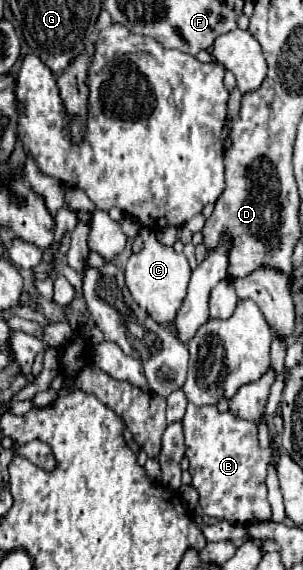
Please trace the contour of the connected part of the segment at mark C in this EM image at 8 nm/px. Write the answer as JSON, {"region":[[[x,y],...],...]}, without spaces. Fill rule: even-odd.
{"region":[[[141,230],[143,238],[143,248],[137,254],[131,254],[125,266],[125,282],[127,288],[133,296],[133,300],[147,310],[147,314],[157,322],[157,324],[169,324],[175,320],[177,310],[185,298],[191,268],[187,264],[185,254],[177,254],[173,246],[165,246],[155,238],[155,232],[151,230]]]}

